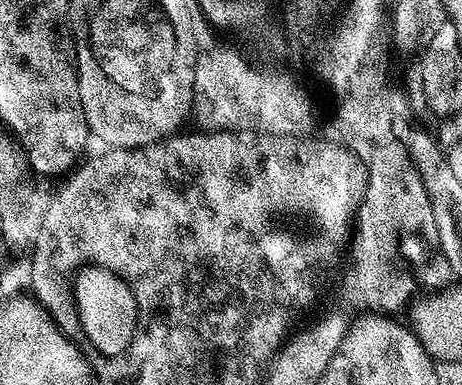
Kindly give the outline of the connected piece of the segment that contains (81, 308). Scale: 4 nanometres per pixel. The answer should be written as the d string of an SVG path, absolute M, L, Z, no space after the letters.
M85 265L74 276L76 312L84 330L84 339L93 352L109 357L123 356L136 335L136 298L131 293L108 295L110 276L104 267Z

